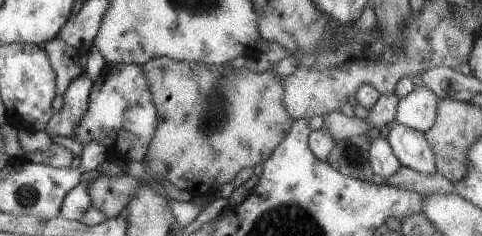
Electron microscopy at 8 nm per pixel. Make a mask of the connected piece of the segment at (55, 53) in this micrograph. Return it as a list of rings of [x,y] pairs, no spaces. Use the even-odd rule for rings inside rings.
[[[56,37],[47,40],[42,48],[54,71],[55,94],[62,95],[66,87],[71,83],[71,80],[75,77],[75,71],[70,71],[70,63],[68,62],[73,51],[66,48],[66,45]]]

